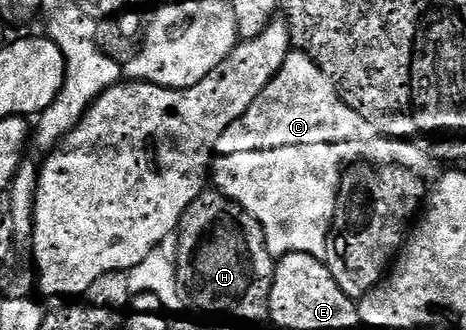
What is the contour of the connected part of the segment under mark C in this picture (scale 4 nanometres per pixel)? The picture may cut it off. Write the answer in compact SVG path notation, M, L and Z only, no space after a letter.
M292 52L287 55L283 67L275 73L275 79L259 93L257 100L253 100L253 104L249 104L249 108L239 119L233 124L229 124L229 128L225 128L221 140L217 140L213 151L213 186L220 194L233 199L239 207L245 212L249 212L259 221L261 228L265 232L267 251L271 253L272 258L278 260L284 258L286 254L305 252L314 258L326 259L327 244L331 237L331 225L333 224L333 216L337 208L337 200L339 199L339 183L345 177L343 165L346 162L355 164L360 160L371 160L367 158L376 158L376 163L379 164L398 164L416 172L422 171L422 166L428 165L429 162L427 153L421 147L416 146L414 142L405 142L401 138L387 138L385 135L379 134L377 128L373 128L373 124L369 124L360 114L353 112L353 108L349 108L349 104L345 104L343 97L335 91L335 85L331 83L329 78L323 75L321 68L309 55Z

